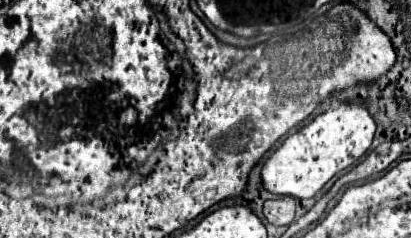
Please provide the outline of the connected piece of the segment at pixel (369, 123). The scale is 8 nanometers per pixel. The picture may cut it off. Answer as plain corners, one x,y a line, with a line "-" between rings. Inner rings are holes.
365,100
333,102
323,114
315,116
311,124
287,136
267,158
261,168
261,186
277,196
313,198
337,172
357,162
369,150
375,128
375,120
369,114

